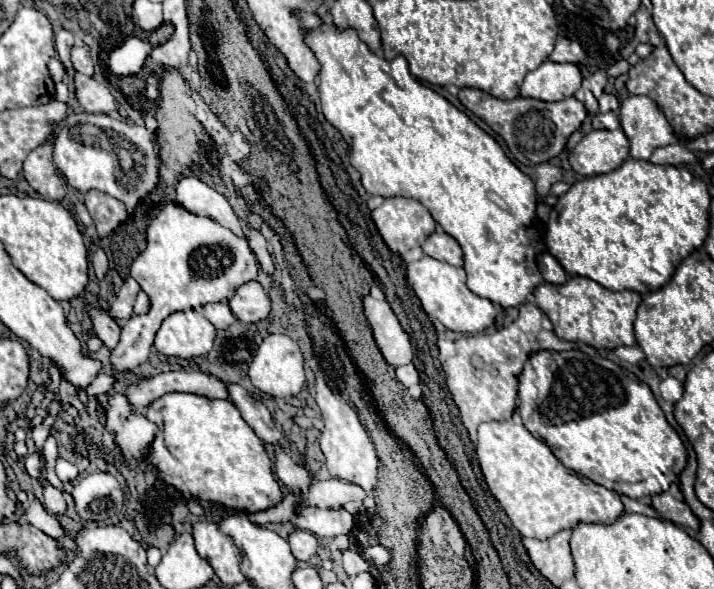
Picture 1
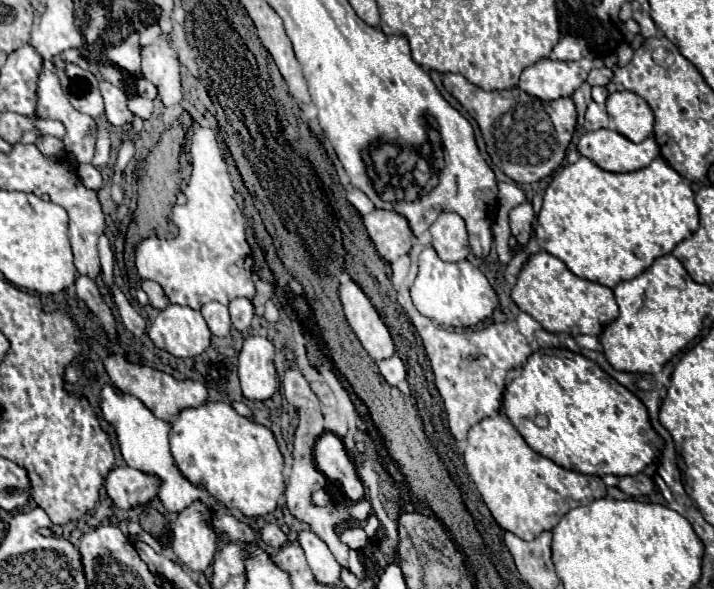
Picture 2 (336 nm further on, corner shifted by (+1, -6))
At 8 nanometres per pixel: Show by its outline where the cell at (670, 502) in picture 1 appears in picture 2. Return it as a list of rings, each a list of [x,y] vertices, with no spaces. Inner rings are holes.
[[[636,474],[636,476],[620,476],[618,488],[630,496],[646,496],[654,490],[654,484],[646,474]]]

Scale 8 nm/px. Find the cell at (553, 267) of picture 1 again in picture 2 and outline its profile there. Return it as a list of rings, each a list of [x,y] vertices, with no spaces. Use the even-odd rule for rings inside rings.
[[[528,202],[518,204],[516,208],[512,208],[508,212],[508,220],[510,220],[510,232],[512,232],[512,236],[522,246],[526,246],[528,240],[532,238],[532,222],[534,222],[532,204],[528,204]]]

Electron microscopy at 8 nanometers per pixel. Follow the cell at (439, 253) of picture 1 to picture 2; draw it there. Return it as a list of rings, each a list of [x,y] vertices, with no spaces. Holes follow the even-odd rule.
[[[442,212],[430,226],[432,246],[446,262],[458,262],[468,258],[470,244],[466,222],[456,212]]]

